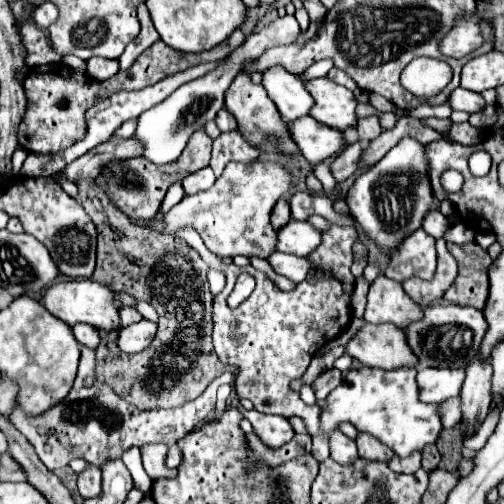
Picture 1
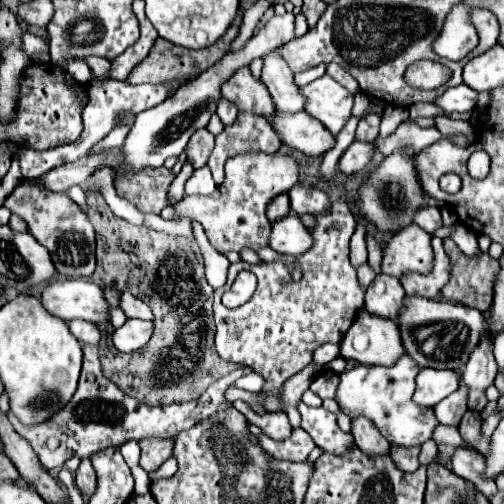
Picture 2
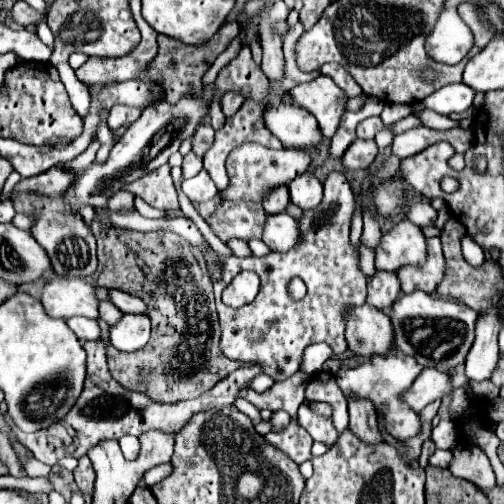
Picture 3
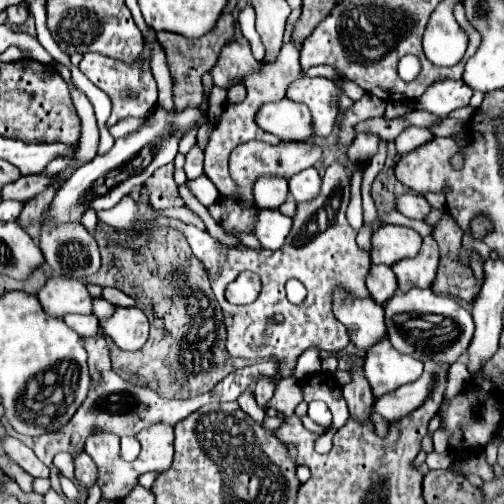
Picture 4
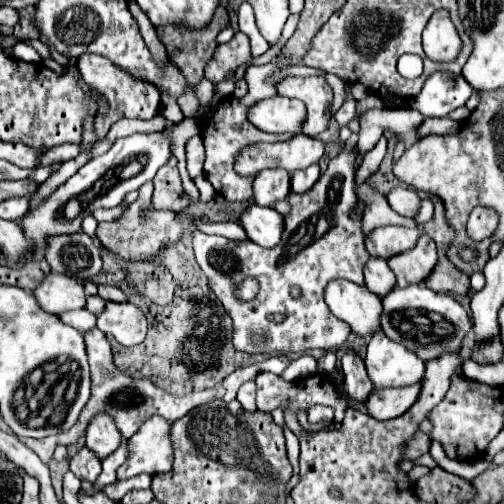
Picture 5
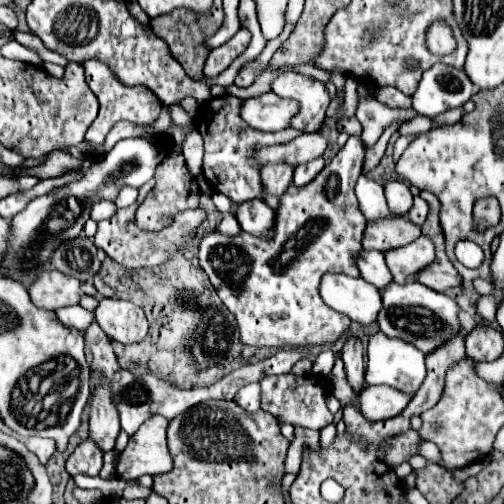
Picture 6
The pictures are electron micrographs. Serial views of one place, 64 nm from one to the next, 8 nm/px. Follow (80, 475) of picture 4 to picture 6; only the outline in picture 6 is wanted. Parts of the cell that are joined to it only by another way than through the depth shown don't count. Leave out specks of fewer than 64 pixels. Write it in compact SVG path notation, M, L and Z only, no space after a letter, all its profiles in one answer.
M84 440L68 458L66 462L68 474L86 474L86 476L98 476L102 470L102 452L92 444L92 440Z

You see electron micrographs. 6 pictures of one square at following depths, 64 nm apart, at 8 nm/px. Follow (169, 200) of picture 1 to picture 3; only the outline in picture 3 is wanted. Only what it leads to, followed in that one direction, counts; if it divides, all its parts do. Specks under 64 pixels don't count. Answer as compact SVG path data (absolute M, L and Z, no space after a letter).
M186 154L184 156L184 162L182 162L182 178L192 178L196 176L196 172L202 170L202 160L198 156L192 156L192 154Z

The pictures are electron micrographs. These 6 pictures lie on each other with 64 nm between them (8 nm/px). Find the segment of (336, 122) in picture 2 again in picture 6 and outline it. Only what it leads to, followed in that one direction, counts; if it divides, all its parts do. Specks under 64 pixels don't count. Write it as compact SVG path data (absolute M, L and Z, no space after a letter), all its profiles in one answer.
M296 72L282 74L274 80L272 92L282 98L294 98L302 104L300 114L292 120L292 128L300 132L318 132L326 118L326 108L330 104L330 94L326 84Z

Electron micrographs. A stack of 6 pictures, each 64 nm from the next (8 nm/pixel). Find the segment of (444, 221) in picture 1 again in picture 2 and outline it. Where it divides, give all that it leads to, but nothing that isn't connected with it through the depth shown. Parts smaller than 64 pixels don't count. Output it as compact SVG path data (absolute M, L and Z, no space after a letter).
M424 206L420 208L420 212L416 214L416 220L414 220L422 230L426 230L428 234L434 234L440 226L442 226L442 216L440 216L440 210L436 206Z

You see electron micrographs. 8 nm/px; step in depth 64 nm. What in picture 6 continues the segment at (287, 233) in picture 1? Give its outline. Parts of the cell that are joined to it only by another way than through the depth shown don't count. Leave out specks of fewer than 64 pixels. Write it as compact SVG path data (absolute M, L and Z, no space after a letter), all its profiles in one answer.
M260 198L240 204L236 218L238 218L242 230L256 238L266 238L266 236L272 238L274 236L276 212Z

